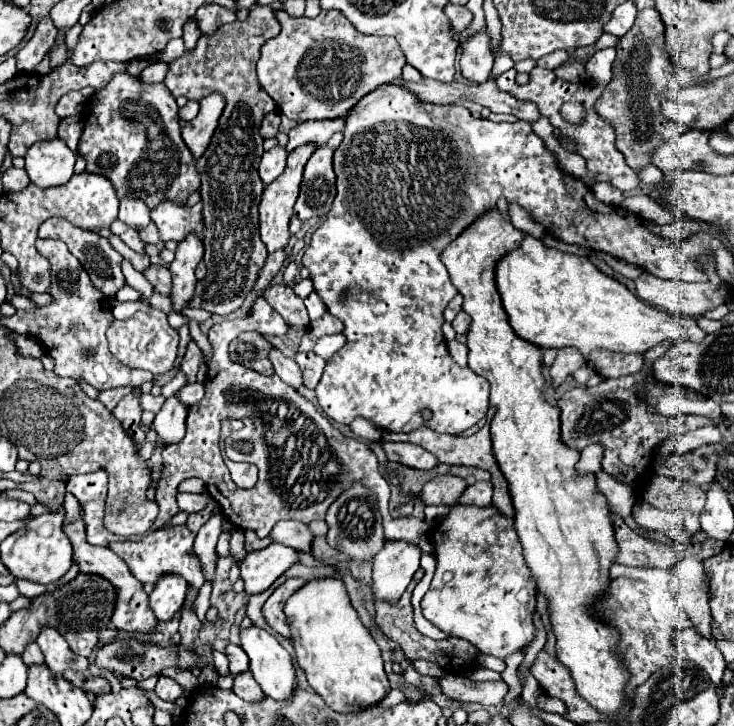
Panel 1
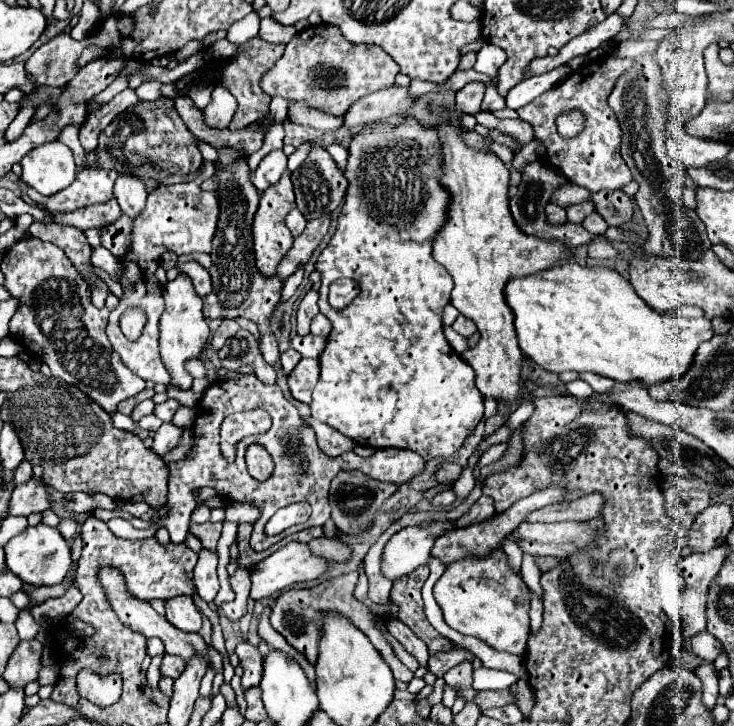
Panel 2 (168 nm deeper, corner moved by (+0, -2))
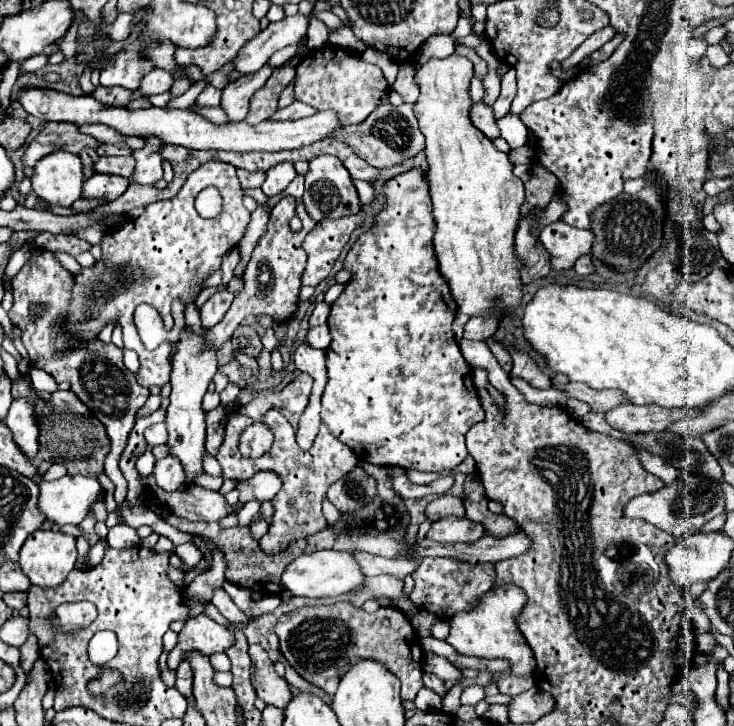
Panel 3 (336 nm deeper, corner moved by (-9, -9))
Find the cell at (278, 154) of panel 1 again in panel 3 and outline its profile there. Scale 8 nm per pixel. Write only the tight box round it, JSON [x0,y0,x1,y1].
[261,162,297,198]

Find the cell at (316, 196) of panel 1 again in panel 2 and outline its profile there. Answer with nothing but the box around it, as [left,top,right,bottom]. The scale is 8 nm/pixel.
[292,147,348,221]

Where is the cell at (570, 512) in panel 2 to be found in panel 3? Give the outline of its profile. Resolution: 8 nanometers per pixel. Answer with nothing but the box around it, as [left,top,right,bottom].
[427,516,485,542]

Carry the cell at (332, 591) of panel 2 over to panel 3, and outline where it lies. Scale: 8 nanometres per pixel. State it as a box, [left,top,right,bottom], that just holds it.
[275,602,423,700]

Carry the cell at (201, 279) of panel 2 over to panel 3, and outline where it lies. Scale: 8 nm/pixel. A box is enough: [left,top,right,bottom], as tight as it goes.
[201,292,235,330]

